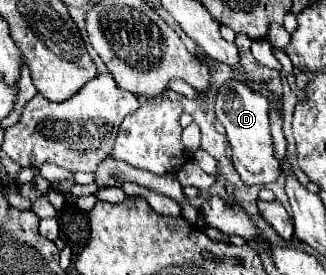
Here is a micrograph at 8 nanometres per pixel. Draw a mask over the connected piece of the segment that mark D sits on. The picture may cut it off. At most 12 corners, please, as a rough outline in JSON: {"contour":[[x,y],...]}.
{"contour":[[240,81],[216,115],[246,185],[278,179],[268,99]]}

